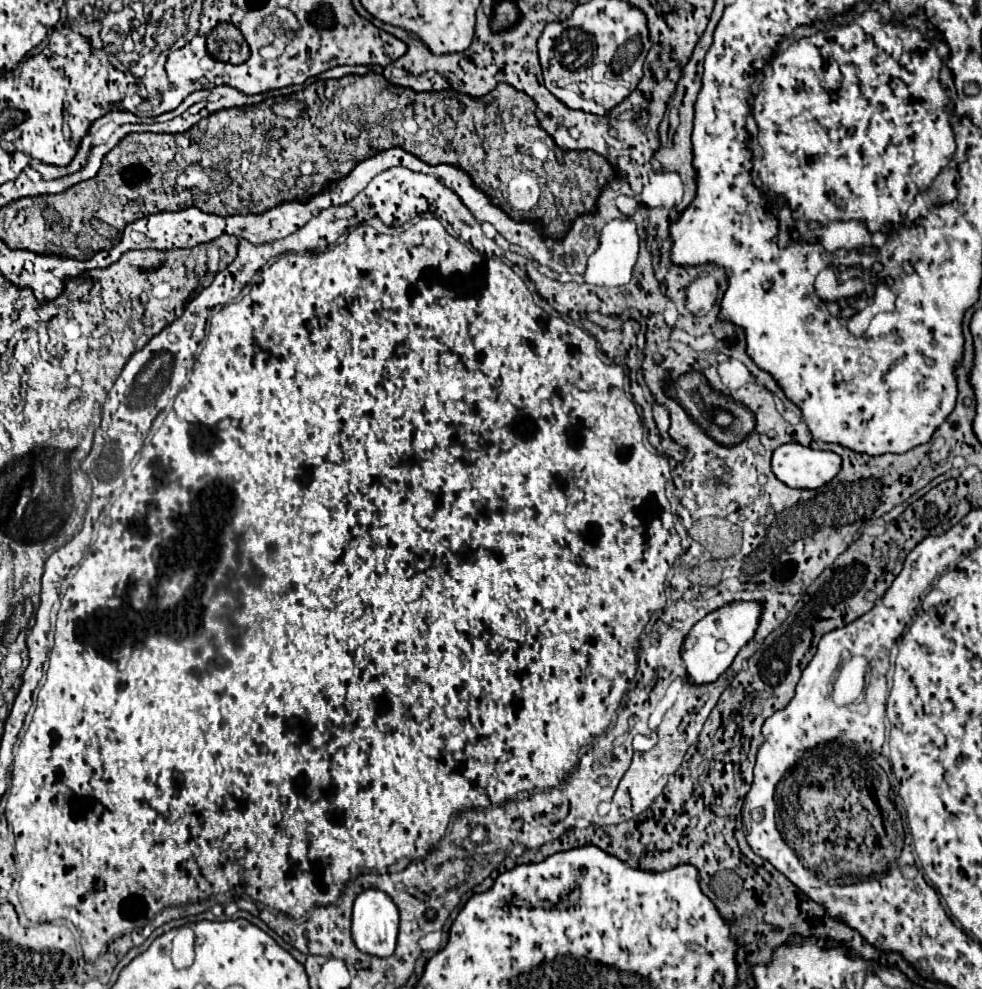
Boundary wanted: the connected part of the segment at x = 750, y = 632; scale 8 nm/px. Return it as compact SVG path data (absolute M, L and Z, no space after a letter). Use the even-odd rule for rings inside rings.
M744 600L730 602L710 614L706 614L698 624L694 624L694 628L690 630L690 634L686 636L684 646L682 646L682 660L686 662L688 678L692 684L716 682L718 676L730 668L738 650L748 640L754 638L762 610L764 610L762 602L744 602Z

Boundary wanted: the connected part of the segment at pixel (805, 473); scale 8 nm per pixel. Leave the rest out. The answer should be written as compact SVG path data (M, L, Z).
M798 442L782 444L772 454L772 472L790 488L820 488L840 472L840 456L812 450Z

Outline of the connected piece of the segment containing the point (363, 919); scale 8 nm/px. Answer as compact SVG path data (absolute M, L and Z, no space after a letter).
M372 888L364 890L356 898L352 912L352 940L358 946L358 950L370 956L388 958L394 952L396 936L398 936L398 908L392 902L392 898L380 890Z

